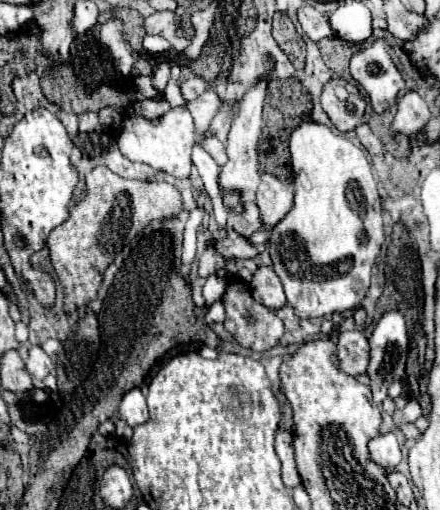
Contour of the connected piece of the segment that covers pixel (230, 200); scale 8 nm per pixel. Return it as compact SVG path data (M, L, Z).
M223 191L223 205L229 213L243 213L245 211L241 193L237 193L237 191Z

